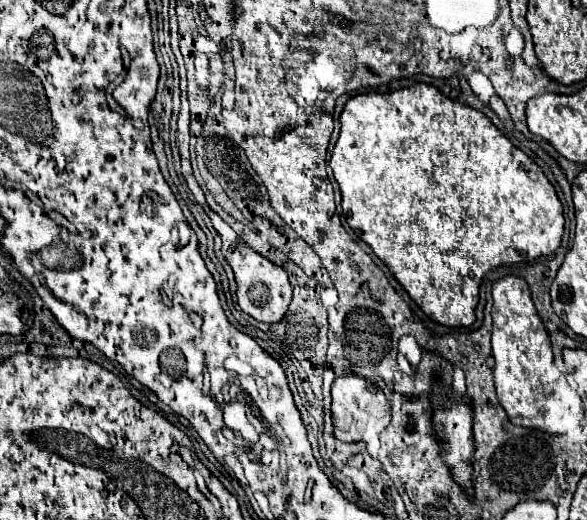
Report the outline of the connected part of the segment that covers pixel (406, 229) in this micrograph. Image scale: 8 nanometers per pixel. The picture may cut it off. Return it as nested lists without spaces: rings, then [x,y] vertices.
[[[419,82],[415,86],[409,86],[409,88],[391,92],[391,94],[371,92],[371,94],[353,96],[347,100],[339,122],[341,122],[341,132],[339,132],[337,144],[331,152],[329,166],[331,166],[333,178],[341,190],[341,206],[343,206],[343,214],[347,218],[347,224],[351,226],[351,230],[355,234],[359,234],[359,238],[363,242],[367,242],[371,246],[373,254],[391,270],[391,274],[407,290],[411,300],[433,322],[443,324],[443,326],[451,326],[451,328],[471,326],[475,322],[475,308],[479,302],[481,280],[491,268],[497,268],[503,264],[523,262],[525,256],[529,260],[539,258],[539,256],[547,256],[559,246],[561,236],[563,236],[563,206],[555,194],[555,188],[551,186],[551,182],[547,180],[543,170],[525,152],[515,148],[503,136],[503,132],[491,124],[491,120],[483,112],[469,108],[461,102],[453,102],[445,94],[441,94],[435,86]]]

